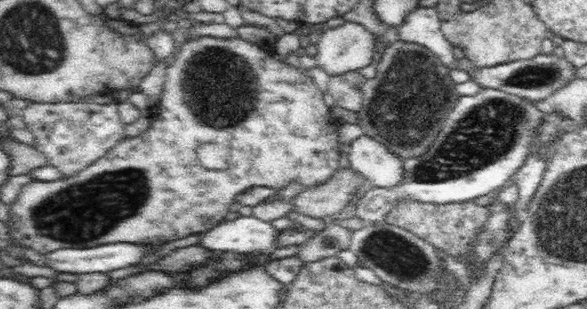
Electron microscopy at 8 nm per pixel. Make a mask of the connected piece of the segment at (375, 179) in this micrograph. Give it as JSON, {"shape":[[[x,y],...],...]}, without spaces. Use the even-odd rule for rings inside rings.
{"shape":[[[362,135],[351,142],[349,160],[367,186],[394,186],[402,178],[403,160],[371,136]]]}

